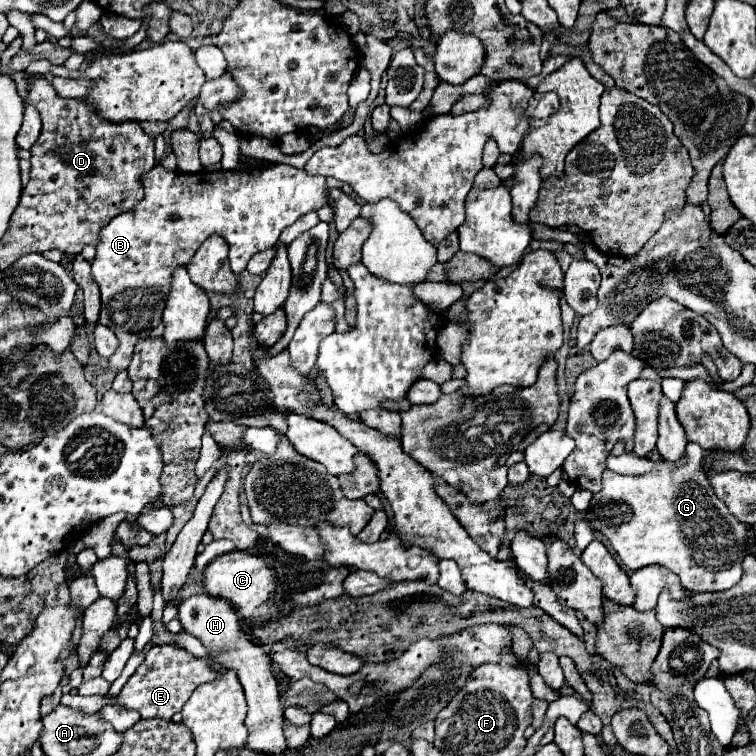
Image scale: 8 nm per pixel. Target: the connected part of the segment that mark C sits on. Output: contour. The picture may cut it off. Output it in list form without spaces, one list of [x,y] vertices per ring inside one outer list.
[[[234,550],[230,554],[224,554],[222,558],[212,560],[204,572],[206,592],[210,592],[210,596],[218,596],[218,598],[224,598],[230,604],[234,604],[236,612],[244,620],[250,620],[254,610],[270,600],[276,586],[278,586],[278,580],[270,572],[270,566],[260,556],[244,552],[244,550]]]

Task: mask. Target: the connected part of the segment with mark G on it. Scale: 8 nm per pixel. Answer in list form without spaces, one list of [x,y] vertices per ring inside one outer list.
[[[688,442],[685,452],[687,453],[688,464],[686,466],[680,466],[680,468],[674,468],[672,464],[658,464],[652,472],[644,474],[644,476],[622,476],[622,474],[616,474],[612,470],[604,470],[602,474],[602,490],[598,494],[592,496],[592,502],[590,502],[590,508],[584,512],[584,520],[592,526],[592,530],[598,530],[602,536],[608,538],[610,546],[614,548],[614,552],[620,556],[622,564],[630,570],[638,570],[638,568],[644,568],[648,564],[660,564],[660,566],[666,566],[668,570],[672,570],[674,574],[680,576],[682,580],[682,586],[692,590],[692,592],[718,592],[718,590],[728,590],[732,588],[740,576],[742,576],[742,556],[746,554],[744,552],[744,538],[746,538],[746,526],[738,520],[734,520],[734,516],[730,516],[728,508],[716,498],[710,482],[708,482],[708,476],[700,470],[700,460],[702,460],[702,454],[704,450],[696,443]]]

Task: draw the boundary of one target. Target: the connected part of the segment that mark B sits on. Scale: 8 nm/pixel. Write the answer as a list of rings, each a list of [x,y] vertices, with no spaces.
[[[156,164],[144,176],[144,200],[134,206],[130,212],[122,212],[112,218],[102,230],[96,244],[96,258],[92,260],[92,278],[100,286],[102,310],[100,322],[104,322],[118,338],[118,350],[108,358],[108,368],[122,372],[128,368],[136,340],[144,338],[154,326],[160,324],[162,308],[166,302],[166,292],[170,288],[170,272],[176,266],[186,266],[198,246],[210,236],[220,234],[230,246],[230,264],[236,274],[240,274],[248,260],[268,248],[274,248],[280,232],[294,224],[300,216],[320,210],[328,204],[326,196],[326,178],[312,176],[302,168],[288,164],[272,164],[260,170],[234,170],[234,172],[198,172],[186,174],[180,170],[164,170],[162,164]]]

